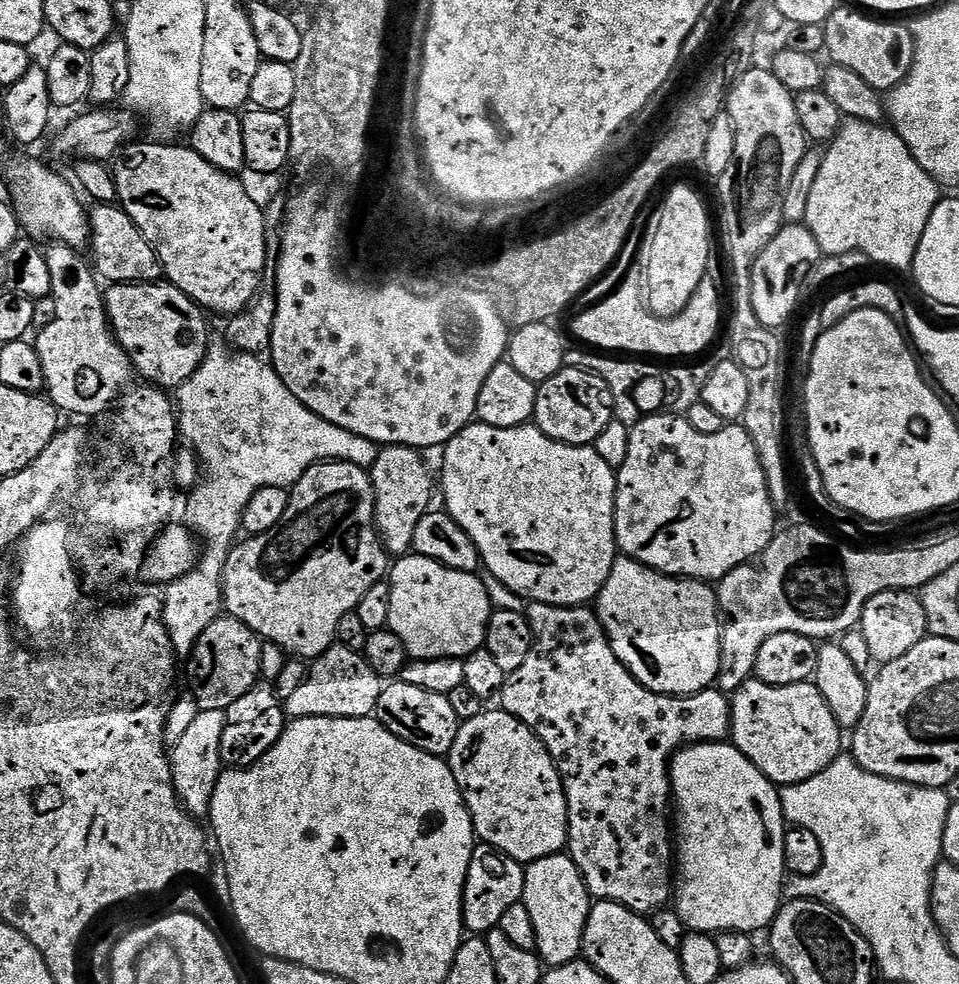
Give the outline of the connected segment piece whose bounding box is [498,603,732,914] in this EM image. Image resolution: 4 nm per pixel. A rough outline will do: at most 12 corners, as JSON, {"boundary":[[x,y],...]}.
{"boundary":[[529,603],[499,707],[543,742],[588,895],[674,896],[672,758],[729,697],[642,686],[591,607]]}

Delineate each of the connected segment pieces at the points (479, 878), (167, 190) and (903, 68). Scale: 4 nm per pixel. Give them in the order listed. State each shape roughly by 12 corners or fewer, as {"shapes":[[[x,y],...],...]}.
{"shapes":[[[477,843],[464,887],[469,933],[524,899],[525,865]],[[176,142],[114,160],[167,283],[235,316],[270,264],[265,209]],[[837,6],[822,25],[829,61],[879,94],[912,69],[907,23]]]}

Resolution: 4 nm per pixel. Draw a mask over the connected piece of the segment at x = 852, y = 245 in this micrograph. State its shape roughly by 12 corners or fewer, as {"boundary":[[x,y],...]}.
{"boundary":[[848,118],[803,223],[824,256],[912,267],[941,185]]}

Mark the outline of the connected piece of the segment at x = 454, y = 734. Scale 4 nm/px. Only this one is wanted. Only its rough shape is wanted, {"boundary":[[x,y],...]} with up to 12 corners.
{"boundary":[[402,679],[374,716],[390,734],[442,757],[462,723],[447,696]]}

